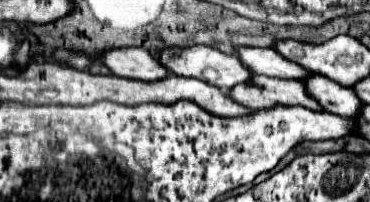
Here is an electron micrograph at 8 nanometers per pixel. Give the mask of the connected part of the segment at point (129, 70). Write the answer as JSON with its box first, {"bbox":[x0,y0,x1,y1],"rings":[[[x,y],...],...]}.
{"bbox":[100,48,170,82],"rings":[[[120,48],[104,52],[100,58],[116,76],[130,78],[130,80],[142,80],[142,82],[156,82],[170,74],[166,66],[160,64],[160,60],[144,50],[144,48]]]}

